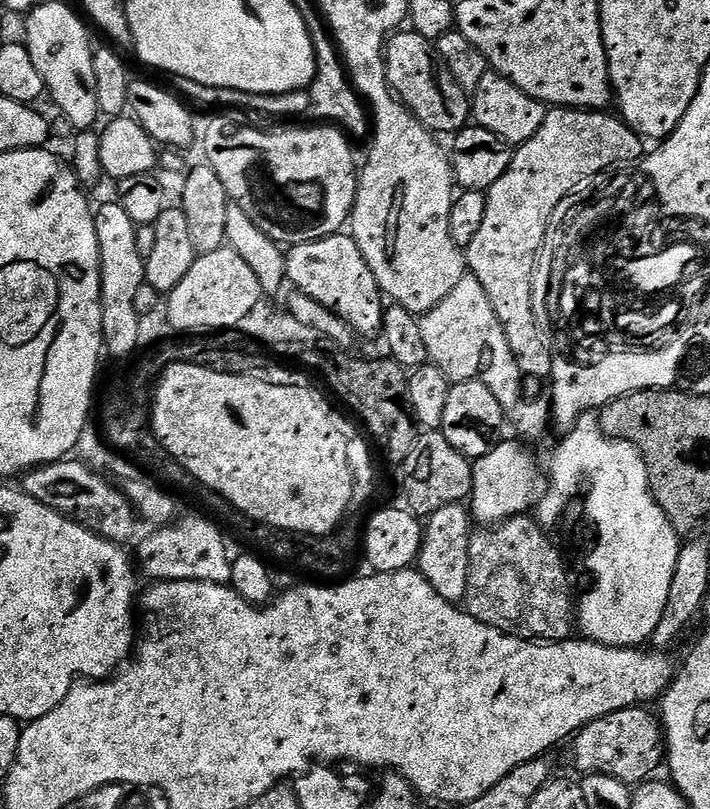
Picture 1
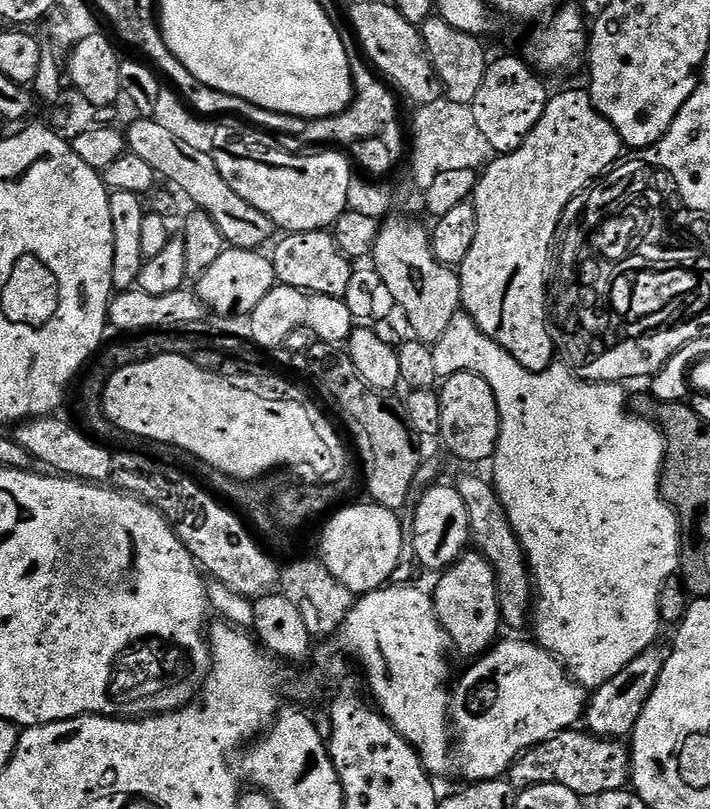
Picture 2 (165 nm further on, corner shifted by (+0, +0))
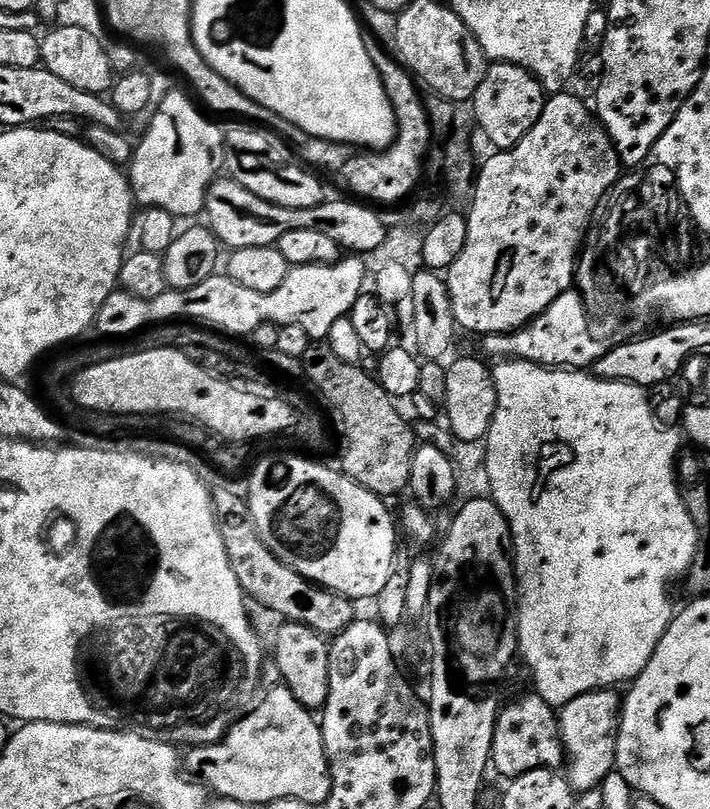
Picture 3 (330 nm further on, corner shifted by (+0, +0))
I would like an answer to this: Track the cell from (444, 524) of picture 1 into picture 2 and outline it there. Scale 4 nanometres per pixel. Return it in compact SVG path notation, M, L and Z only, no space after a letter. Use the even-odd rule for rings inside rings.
M433 483L425 487L416 504L416 513L412 516L412 532L410 528L410 552L420 559L424 568L443 570L465 551L470 542L470 533L466 505L462 495L451 483Z

